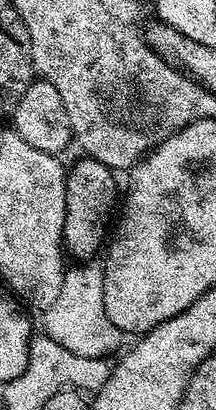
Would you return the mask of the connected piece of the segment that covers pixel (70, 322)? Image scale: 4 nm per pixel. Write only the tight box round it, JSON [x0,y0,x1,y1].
[43,260,122,358]

